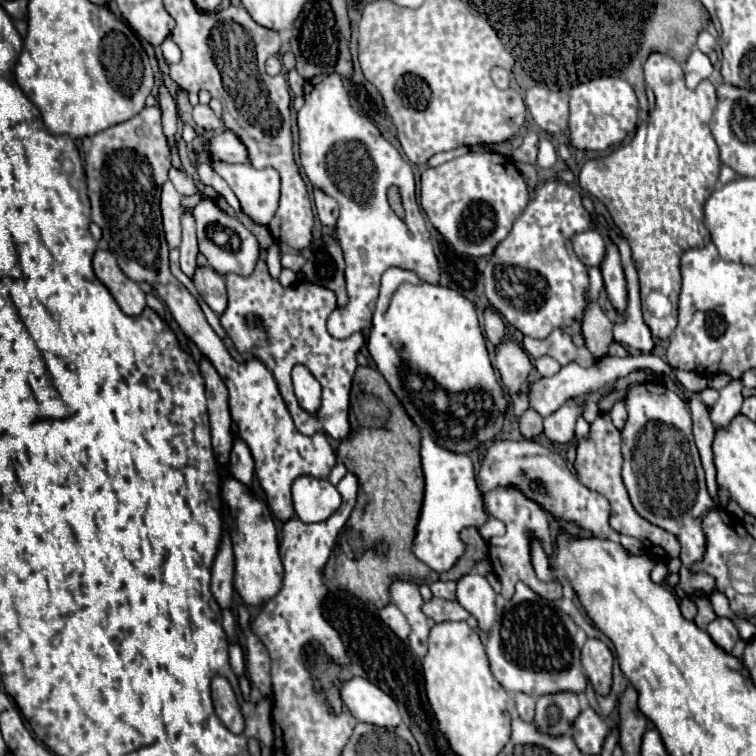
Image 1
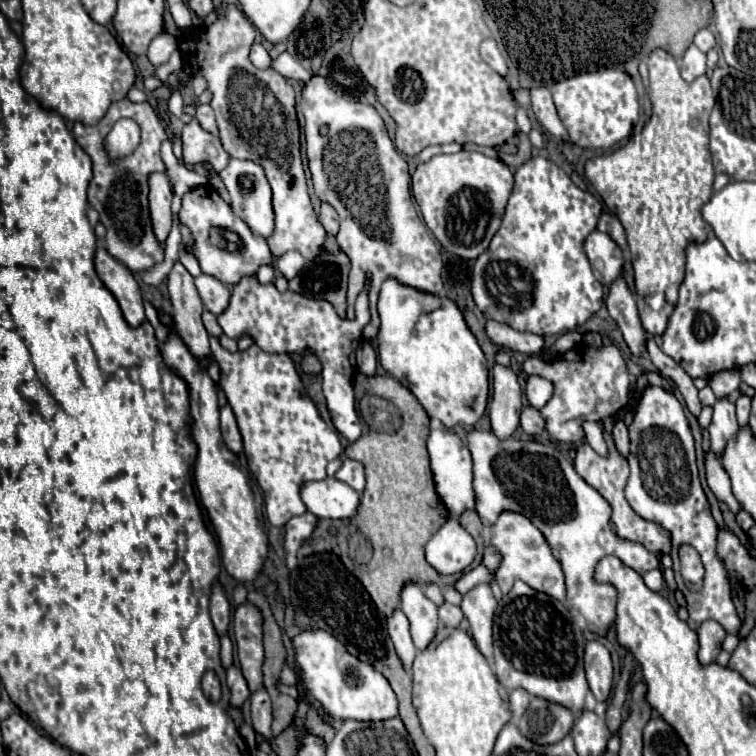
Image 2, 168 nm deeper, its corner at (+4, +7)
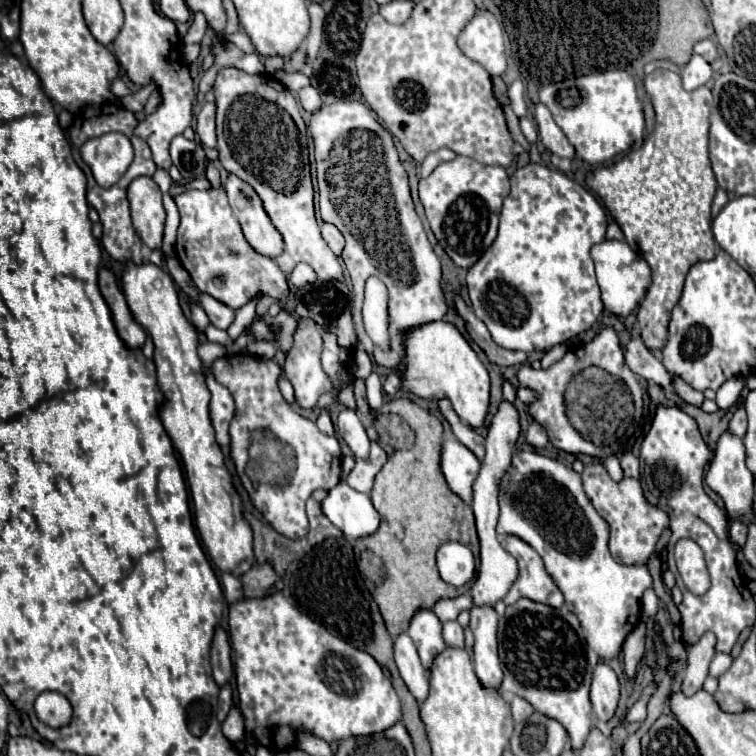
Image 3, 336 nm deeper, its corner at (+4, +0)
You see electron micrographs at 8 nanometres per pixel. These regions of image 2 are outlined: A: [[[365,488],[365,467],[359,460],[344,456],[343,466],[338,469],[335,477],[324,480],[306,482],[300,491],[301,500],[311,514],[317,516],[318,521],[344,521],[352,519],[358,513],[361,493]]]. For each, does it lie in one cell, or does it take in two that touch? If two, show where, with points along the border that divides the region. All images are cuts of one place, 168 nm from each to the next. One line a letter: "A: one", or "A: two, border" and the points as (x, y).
A: two, border (335, 477), (348, 484), (360, 493)

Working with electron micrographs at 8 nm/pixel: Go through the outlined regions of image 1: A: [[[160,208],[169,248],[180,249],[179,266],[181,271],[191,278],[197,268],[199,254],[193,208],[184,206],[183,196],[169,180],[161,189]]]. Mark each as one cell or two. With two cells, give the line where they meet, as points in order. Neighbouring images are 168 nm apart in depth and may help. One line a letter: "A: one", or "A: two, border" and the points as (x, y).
A: two, border (185, 206), (180, 215), (181, 241), (178, 245), (179, 247)

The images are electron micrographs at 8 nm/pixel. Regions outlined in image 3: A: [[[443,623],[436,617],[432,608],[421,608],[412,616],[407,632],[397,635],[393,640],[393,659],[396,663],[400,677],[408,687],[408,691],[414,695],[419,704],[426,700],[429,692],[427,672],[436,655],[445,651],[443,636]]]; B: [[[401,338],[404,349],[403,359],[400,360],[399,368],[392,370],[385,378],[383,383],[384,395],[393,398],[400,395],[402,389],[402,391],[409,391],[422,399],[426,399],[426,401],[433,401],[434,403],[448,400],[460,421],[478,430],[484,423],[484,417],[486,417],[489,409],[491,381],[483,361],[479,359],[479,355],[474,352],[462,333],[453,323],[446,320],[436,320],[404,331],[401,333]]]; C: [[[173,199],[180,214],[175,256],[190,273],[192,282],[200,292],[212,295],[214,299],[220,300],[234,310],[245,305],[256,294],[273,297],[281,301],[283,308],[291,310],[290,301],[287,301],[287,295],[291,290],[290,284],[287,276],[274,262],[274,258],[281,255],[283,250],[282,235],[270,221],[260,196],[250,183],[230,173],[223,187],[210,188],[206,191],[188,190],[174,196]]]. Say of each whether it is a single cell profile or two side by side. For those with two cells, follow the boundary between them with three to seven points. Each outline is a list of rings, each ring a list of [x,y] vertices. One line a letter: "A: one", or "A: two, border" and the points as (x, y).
A: two, border (407, 631), (417, 650), (419, 660), (427, 671)
B: one
C: two, border (222, 187), (232, 213), (239, 222), (245, 240), (255, 250), (273, 259)

